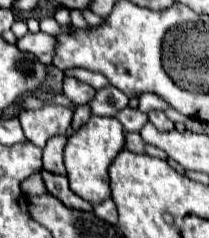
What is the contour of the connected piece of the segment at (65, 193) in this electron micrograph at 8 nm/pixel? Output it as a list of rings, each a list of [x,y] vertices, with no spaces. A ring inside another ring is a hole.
[[[42,170],[42,178],[44,178],[44,182],[46,182],[48,192],[50,192],[52,196],[56,196],[56,198],[58,198],[62,204],[66,204],[68,208],[84,210],[84,212],[92,210],[92,206],[90,206],[86,200],[82,200],[80,196],[76,196],[76,194],[70,190],[66,176],[54,176],[52,172]]]

